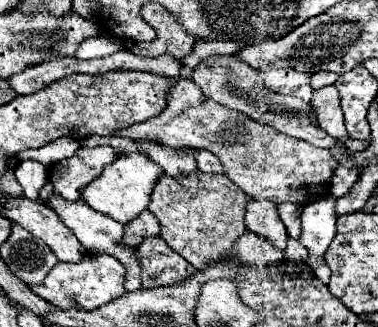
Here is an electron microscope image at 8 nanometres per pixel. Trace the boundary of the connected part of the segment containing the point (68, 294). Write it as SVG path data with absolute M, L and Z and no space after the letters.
M85 254L85 260L81 260L77 264L59 262L49 272L49 276L43 280L43 284L33 286L31 290L61 310L69 310L69 308L95 310L95 308L123 296L125 294L123 282L125 282L125 268L117 258L107 256L107 254Z

